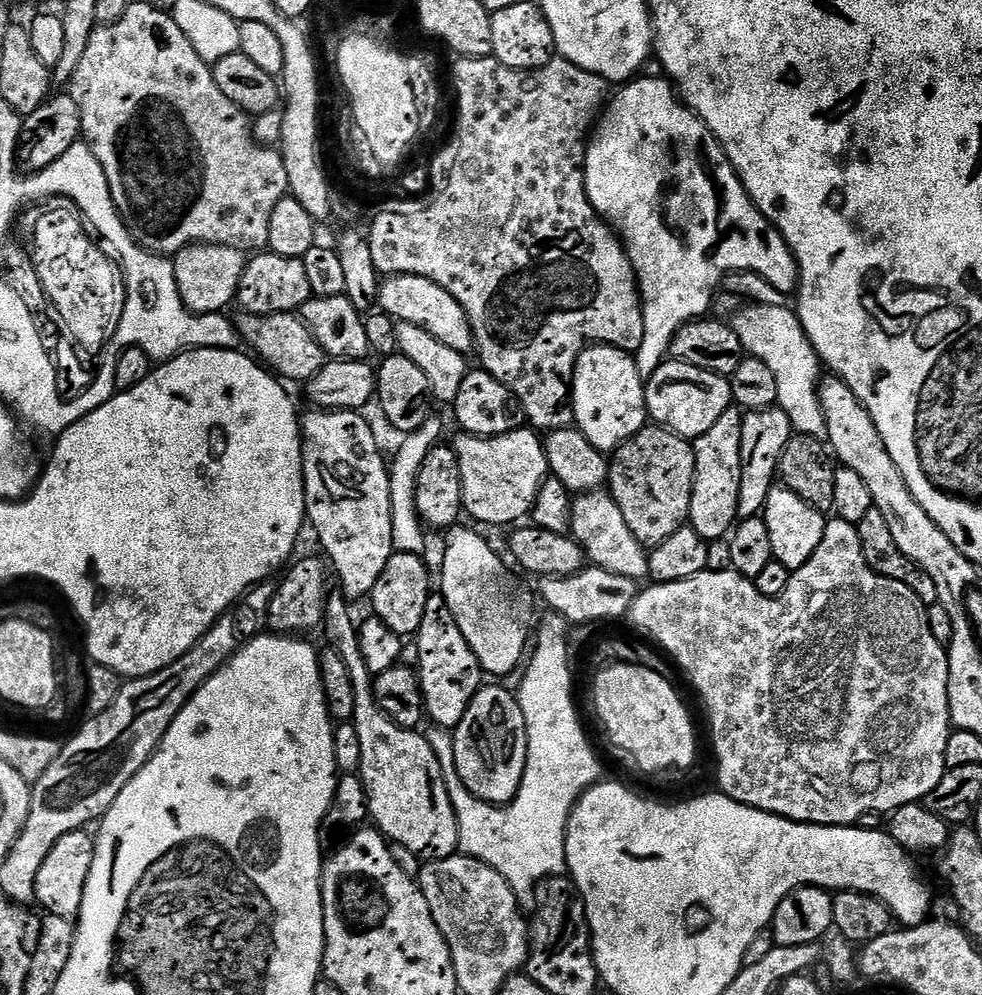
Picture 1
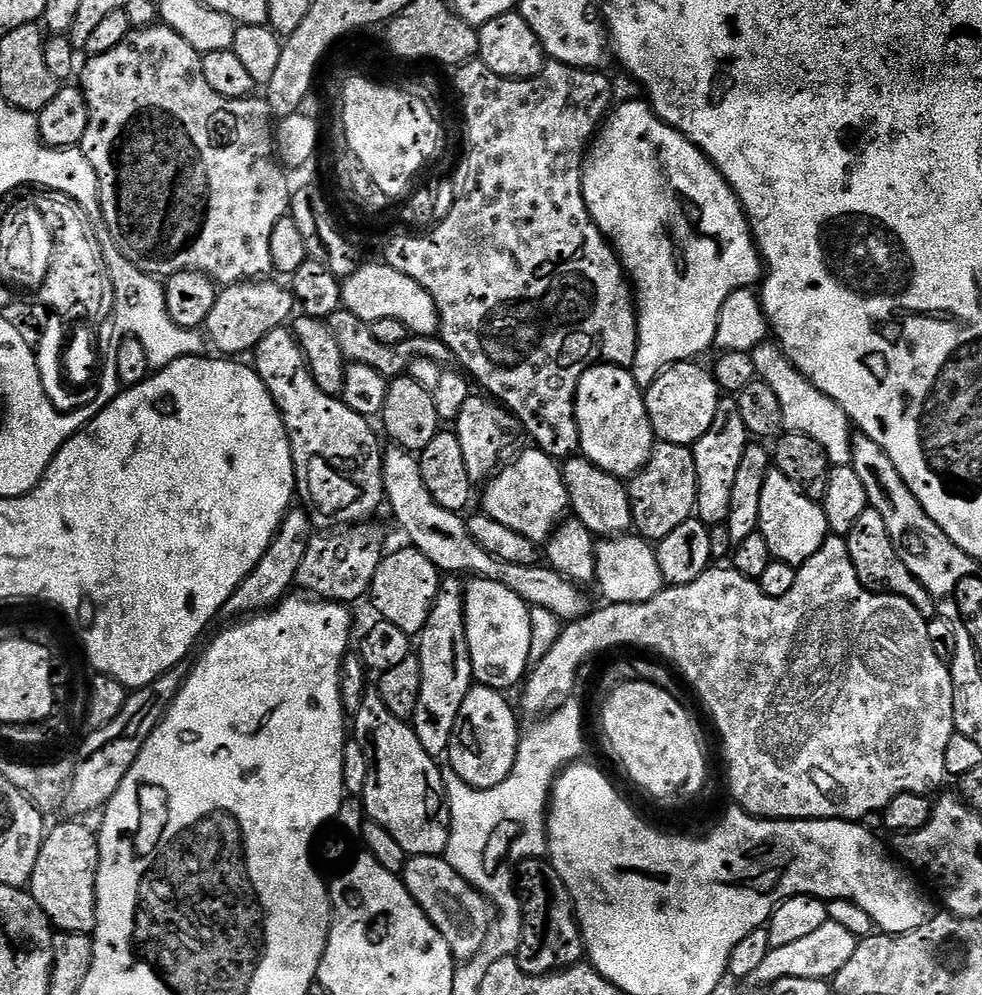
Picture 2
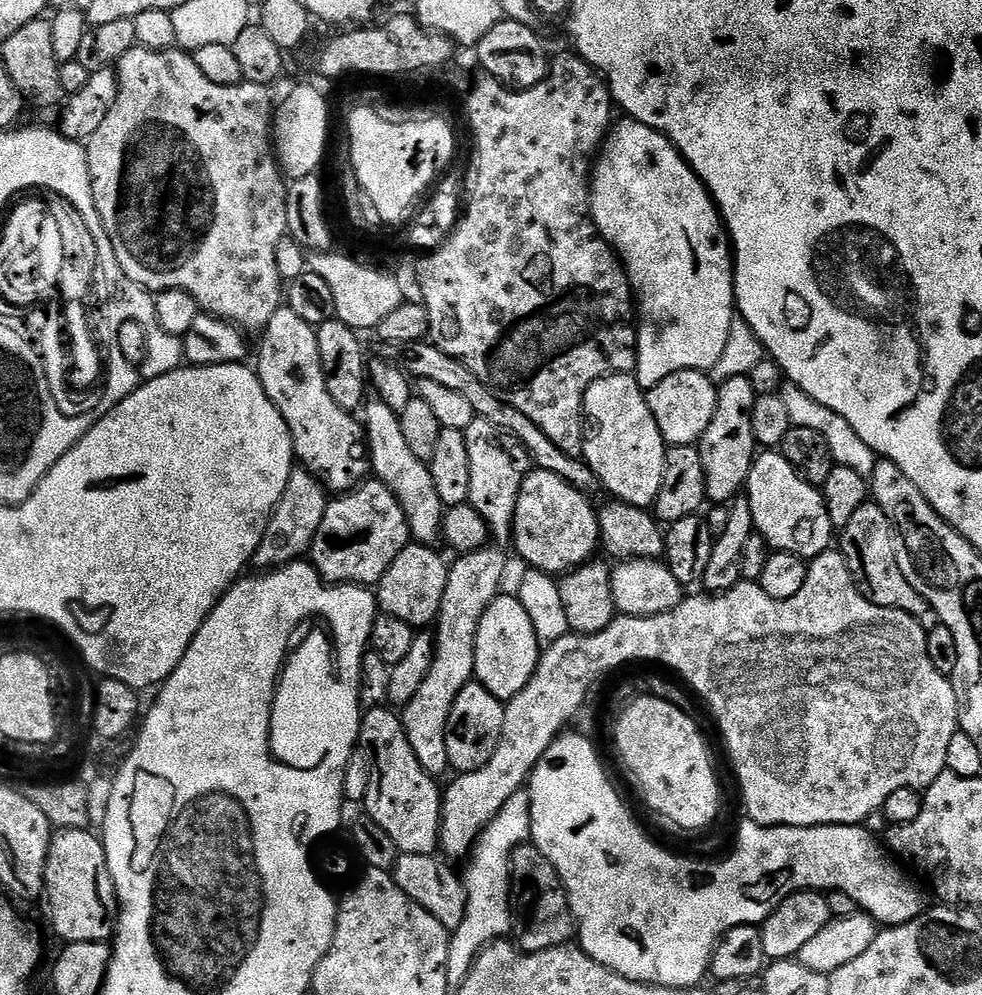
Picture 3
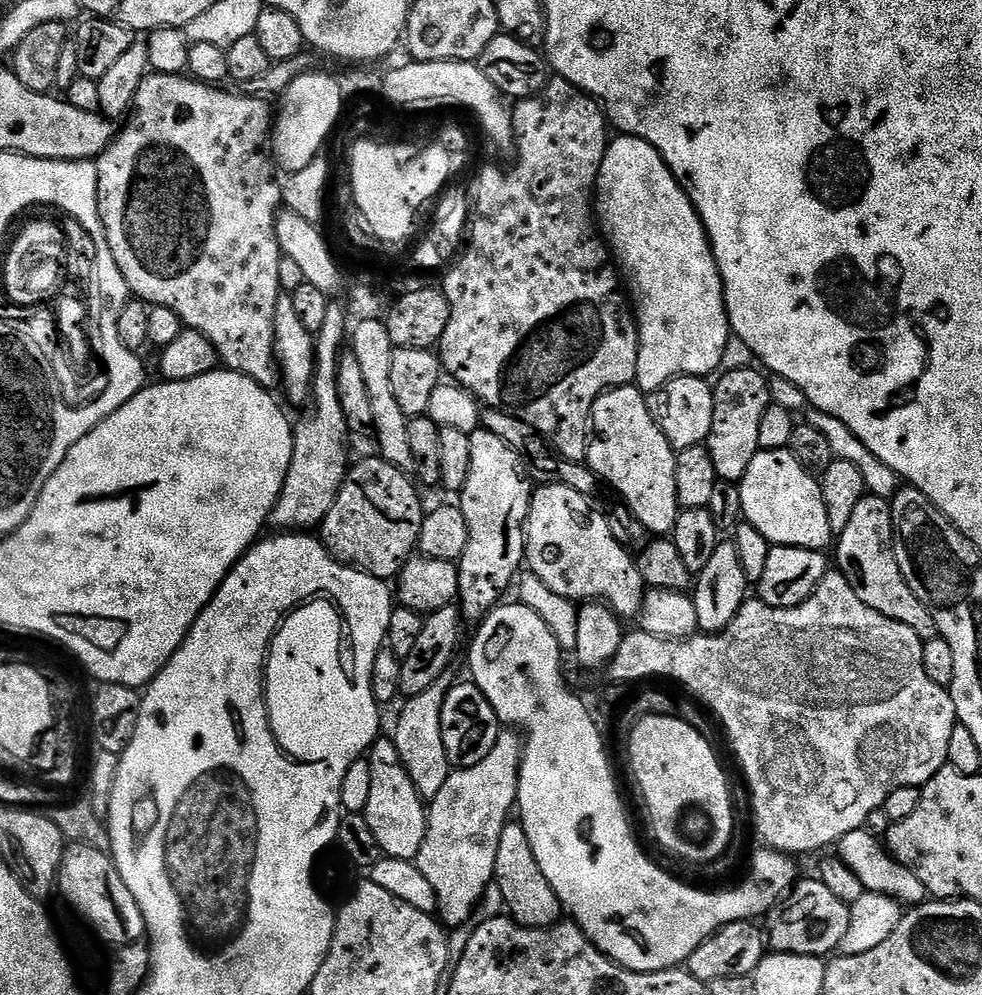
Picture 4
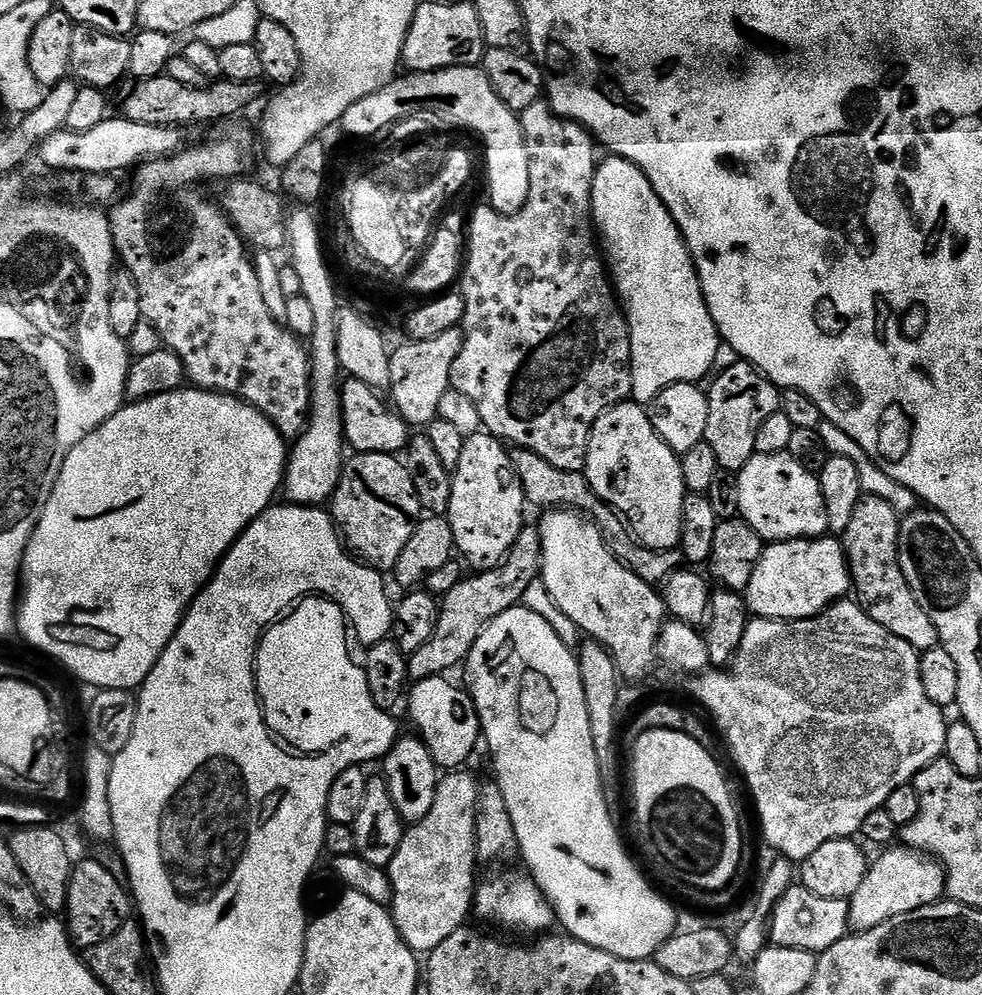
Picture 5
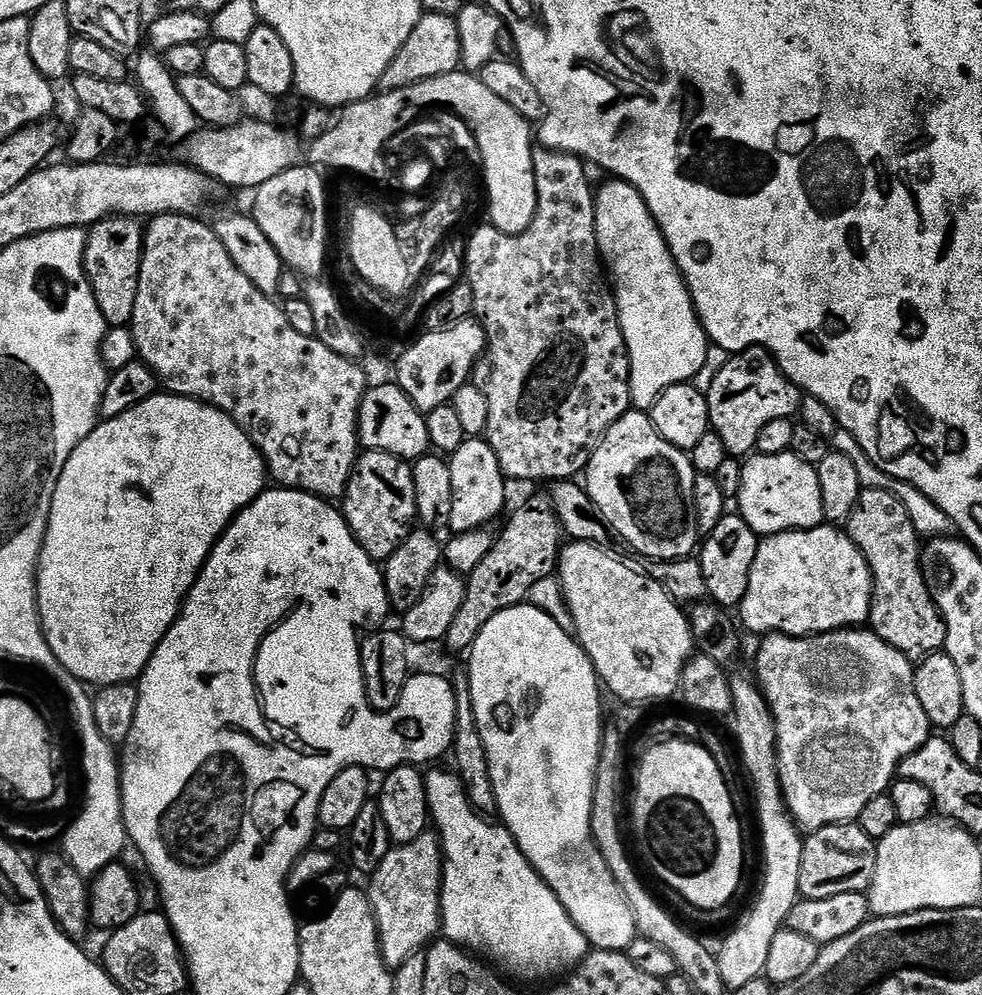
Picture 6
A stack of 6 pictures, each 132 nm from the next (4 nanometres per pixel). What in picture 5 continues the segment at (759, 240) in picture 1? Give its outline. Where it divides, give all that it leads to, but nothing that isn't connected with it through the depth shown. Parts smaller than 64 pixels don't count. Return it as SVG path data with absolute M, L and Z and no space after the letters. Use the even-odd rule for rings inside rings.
M611 155L596 168L592 187L592 219L602 241L602 252L606 257L606 267L614 291L628 318L632 339L631 399L647 406L666 386L703 381L703 376L707 377L711 373L714 354L718 354L718 346L722 343L720 332L714 318L710 318L690 250L670 210L666 210L662 198L658 198L654 186L650 186L650 178L646 178L637 164L621 156Z

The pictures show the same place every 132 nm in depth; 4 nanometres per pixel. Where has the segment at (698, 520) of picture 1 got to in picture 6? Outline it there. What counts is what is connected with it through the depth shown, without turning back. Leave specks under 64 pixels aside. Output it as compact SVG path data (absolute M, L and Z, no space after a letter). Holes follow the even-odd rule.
M747 348L744 352L737 352L722 366L718 378L714 378L714 386L706 393L708 397L708 422L711 431L722 438L729 457L744 458L755 449L758 434L770 422L778 422L778 418L793 419L800 411L802 389L793 380L785 376L784 371L776 363L772 353L765 348Z

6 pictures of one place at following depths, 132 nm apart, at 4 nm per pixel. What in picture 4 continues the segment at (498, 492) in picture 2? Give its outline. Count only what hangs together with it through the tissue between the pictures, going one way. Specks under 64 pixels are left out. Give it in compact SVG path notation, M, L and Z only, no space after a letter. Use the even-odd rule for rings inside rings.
M545 484L537 487L528 507L528 517L524 523L524 555L527 567L554 594L562 594L573 602L599 602L608 605L621 618L639 617L644 601L646 585L642 574L636 569L633 553L628 553L616 541L608 520L592 505L593 501L565 484Z

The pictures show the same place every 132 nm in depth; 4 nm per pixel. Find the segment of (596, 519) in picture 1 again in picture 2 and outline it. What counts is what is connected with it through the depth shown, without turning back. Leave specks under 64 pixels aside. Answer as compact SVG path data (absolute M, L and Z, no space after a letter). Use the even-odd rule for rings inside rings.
M639 534L604 538L596 546L596 582L603 598L610 604L641 604L650 602L666 585L658 570L656 549Z

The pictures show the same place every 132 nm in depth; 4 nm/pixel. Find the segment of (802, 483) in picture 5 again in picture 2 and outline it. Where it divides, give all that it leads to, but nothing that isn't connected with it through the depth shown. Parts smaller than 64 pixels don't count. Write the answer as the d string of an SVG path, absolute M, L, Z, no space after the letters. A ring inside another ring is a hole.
M770 470L762 482L762 506L760 507L760 527L773 557L784 564L799 566L804 564L823 546L830 533L826 514L817 501L811 500L786 474Z

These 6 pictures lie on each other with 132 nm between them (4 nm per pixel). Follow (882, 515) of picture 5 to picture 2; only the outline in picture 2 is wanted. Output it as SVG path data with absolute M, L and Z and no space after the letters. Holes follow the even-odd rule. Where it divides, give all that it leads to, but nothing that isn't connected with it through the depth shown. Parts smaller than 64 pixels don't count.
M870 506L862 510L862 514L854 521L854 526L846 539L850 550L850 562L854 562L854 570L867 588L906 598L915 606L918 614L922 614L925 618L937 615L936 603L926 590L926 586L922 586L922 582L918 582L918 578L910 574L906 562L898 558L898 550L894 550L890 530L886 530L886 522L882 519L882 514L878 514L878 510Z

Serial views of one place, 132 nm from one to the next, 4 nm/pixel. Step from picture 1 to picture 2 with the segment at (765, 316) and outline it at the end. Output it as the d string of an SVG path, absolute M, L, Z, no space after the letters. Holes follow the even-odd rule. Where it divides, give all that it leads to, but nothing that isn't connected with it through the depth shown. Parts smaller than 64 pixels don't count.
M775 342L762 343L751 354L757 377L766 381L770 390L774 390L774 395L782 406L784 428L789 432L806 434L810 438L814 438L814 442L818 442L818 446L822 446L822 450L826 450L829 465L851 465L854 425L842 410L842 406L838 406L838 402L834 402L834 398L822 394L822 390L818 390L816 384L811 384L792 365L788 360L788 355L782 351L779 344Z

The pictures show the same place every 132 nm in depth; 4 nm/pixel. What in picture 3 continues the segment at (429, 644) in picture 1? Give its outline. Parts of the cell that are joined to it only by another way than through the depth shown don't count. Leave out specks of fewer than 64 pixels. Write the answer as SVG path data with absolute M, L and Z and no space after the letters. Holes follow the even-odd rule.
M495 546L466 552L455 559L451 561L446 578L446 594L442 594L440 613L434 621L436 649L434 662L430 662L430 674L426 674L418 694L414 694L414 698L410 698L410 702L402 708L406 738L410 738L414 755L418 762L422 762L422 770L437 778L443 777L443 772L450 768L446 754L446 726L458 694L474 680L476 635L482 614L486 614L488 607L501 595L500 583L508 568L507 554Z

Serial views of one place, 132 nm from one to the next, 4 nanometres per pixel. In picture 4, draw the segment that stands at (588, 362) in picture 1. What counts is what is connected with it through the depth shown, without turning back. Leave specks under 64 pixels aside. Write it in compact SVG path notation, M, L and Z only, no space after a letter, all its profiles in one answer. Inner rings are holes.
M624 384L603 392L592 407L590 428L595 435L596 432L600 435L600 440L588 441L588 467L624 499L633 518L652 532L648 534L671 533L682 511L674 486L676 452L654 422L645 393L636 384Z

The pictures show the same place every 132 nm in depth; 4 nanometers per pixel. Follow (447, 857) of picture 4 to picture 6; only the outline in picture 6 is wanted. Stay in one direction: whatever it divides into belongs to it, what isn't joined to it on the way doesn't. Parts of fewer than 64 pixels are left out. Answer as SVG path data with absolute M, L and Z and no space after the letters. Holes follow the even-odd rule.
M435 831L423 832L414 842L394 846L378 870L371 873L372 913L380 928L380 952L390 970L401 968L415 952L424 952L437 939L440 926L440 887L444 882L444 850Z

